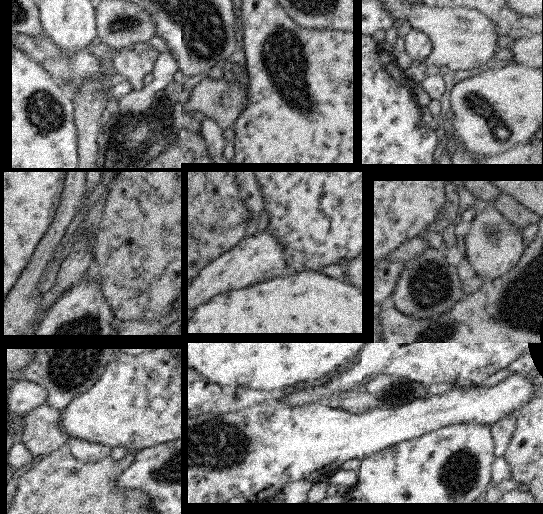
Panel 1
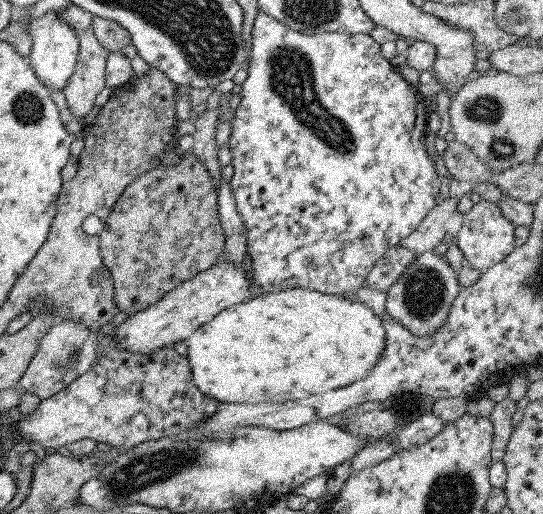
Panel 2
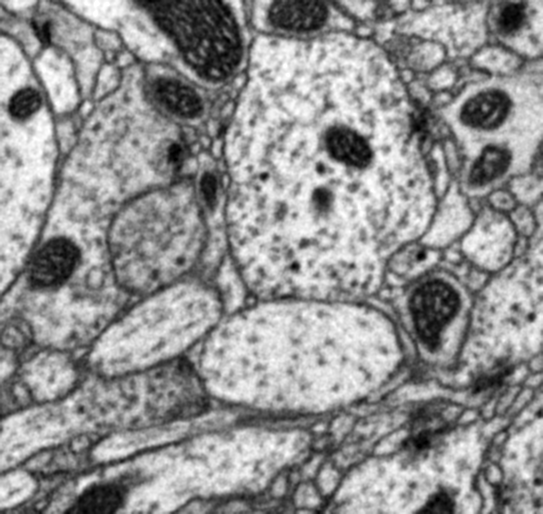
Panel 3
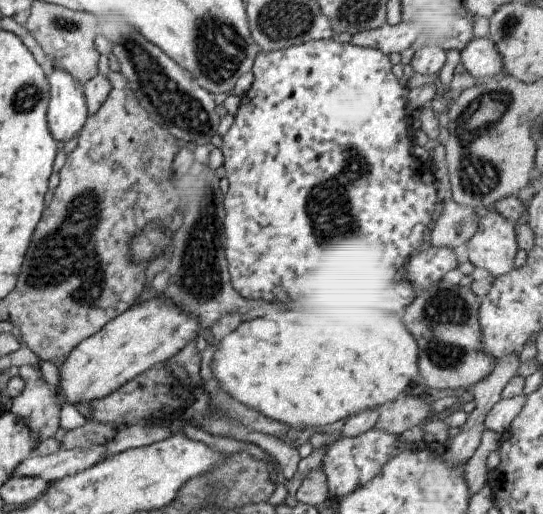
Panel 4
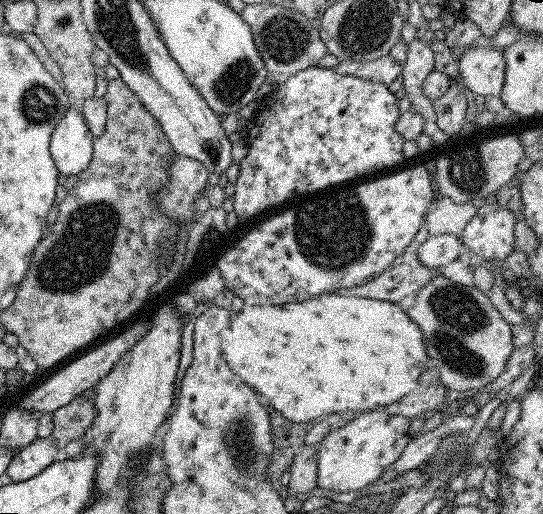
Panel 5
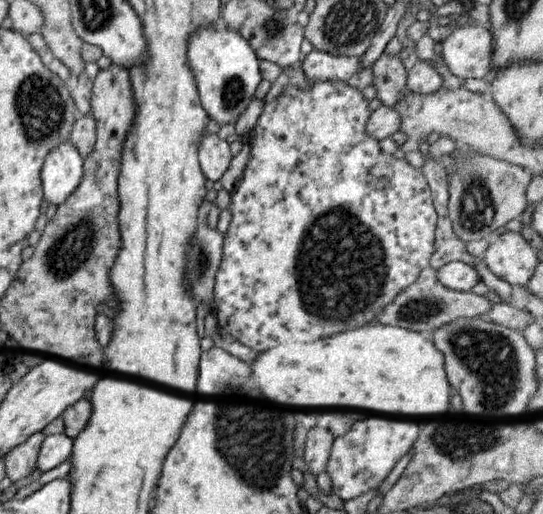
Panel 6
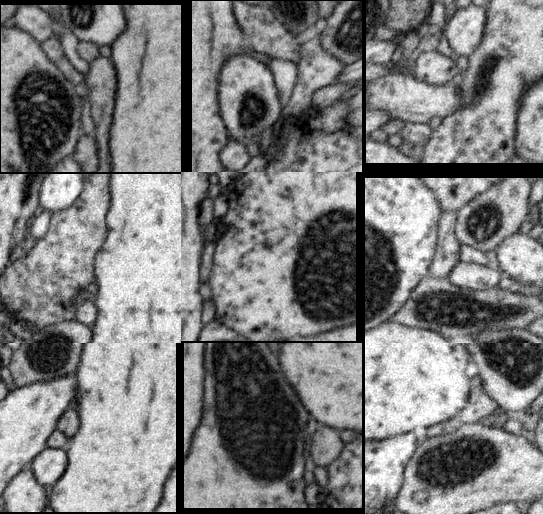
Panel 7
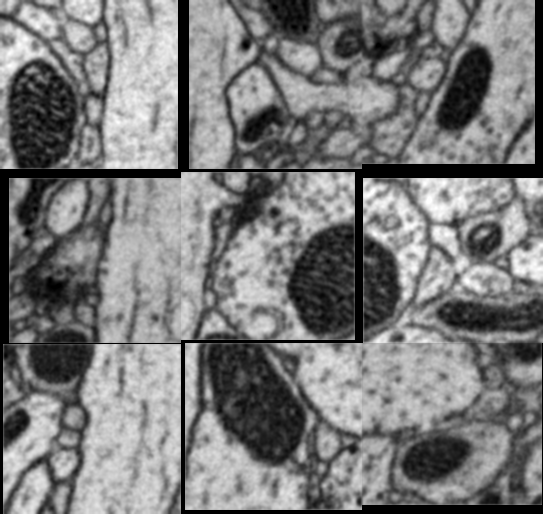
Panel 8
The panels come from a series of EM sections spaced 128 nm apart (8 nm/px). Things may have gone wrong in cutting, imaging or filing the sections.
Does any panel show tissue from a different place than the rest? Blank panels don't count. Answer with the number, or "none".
none

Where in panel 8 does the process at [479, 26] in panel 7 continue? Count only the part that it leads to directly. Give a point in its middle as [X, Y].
[450, 19]

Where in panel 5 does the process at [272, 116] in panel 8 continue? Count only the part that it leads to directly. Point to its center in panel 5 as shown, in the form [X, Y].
[216, 51]

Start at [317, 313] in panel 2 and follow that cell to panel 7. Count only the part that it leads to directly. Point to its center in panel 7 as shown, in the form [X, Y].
[396, 376]

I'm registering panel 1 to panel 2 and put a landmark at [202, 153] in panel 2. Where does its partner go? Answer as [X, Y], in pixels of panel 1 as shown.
[193, 144]

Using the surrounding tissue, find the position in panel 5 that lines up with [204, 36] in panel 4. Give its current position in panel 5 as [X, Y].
[209, 47]

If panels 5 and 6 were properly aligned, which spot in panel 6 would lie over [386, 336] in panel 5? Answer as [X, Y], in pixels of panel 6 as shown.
[391, 362]

